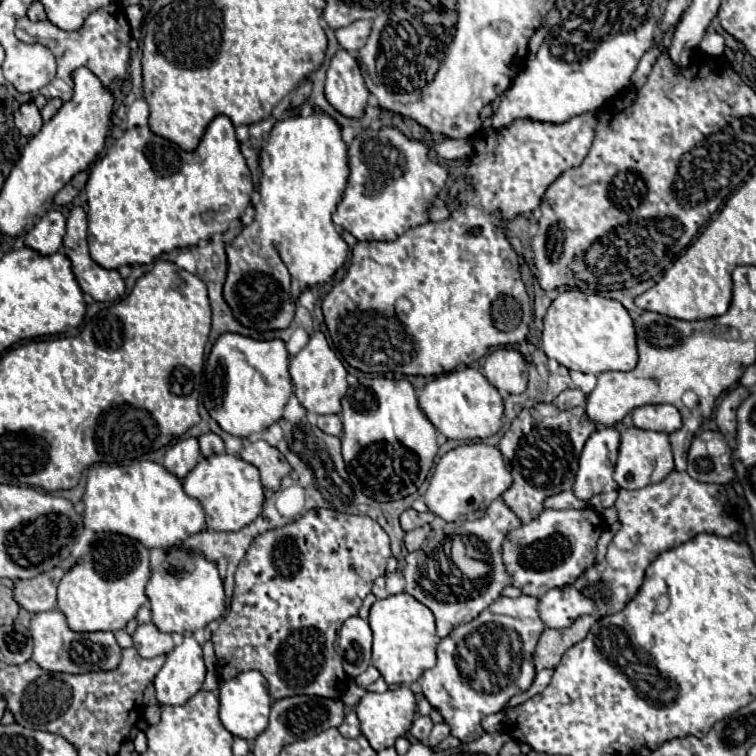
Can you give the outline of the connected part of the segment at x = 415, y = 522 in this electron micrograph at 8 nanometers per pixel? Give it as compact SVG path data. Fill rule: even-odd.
M405 509L405 511L401 513L401 527L403 527L405 531L415 529L415 527L419 527L419 525L421 525L421 521L419 521L419 513L417 513L415 509Z

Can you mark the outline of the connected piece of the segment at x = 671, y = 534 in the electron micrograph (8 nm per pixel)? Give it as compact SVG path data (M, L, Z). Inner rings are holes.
M671 471L663 481L643 489L619 489L615 507L619 509L621 529L611 539L605 561L589 567L573 585L551 589L539 599L537 611L545 627L565 629L581 615L593 615L599 619L619 613L639 591L645 569L657 555L693 539L699 533L733 537L739 531L739 519L727 501L725 489L721 485L693 481L685 471Z

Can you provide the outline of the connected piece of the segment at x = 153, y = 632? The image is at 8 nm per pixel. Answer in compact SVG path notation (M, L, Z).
M153 623L137 625L137 629L135 629L135 633L131 637L133 637L133 647L145 659L169 653L173 649L171 635L159 631Z

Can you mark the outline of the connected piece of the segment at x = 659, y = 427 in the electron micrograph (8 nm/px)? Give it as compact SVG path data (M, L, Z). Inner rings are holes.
M643 405L637 407L631 417L635 427L661 433L673 433L683 425L681 413L673 405Z

